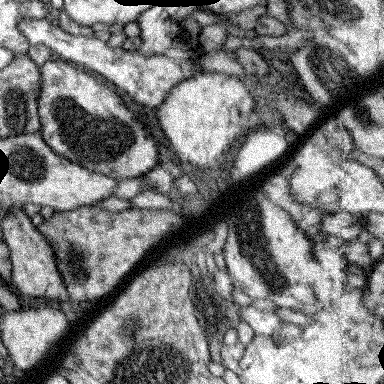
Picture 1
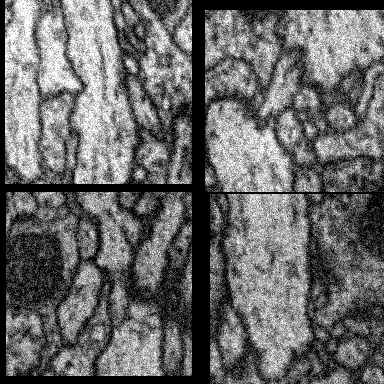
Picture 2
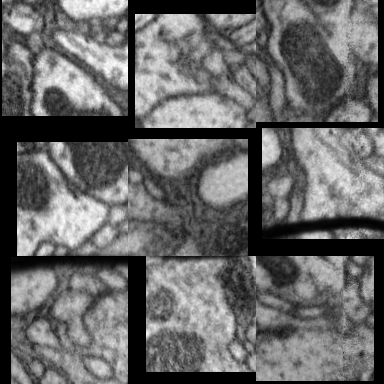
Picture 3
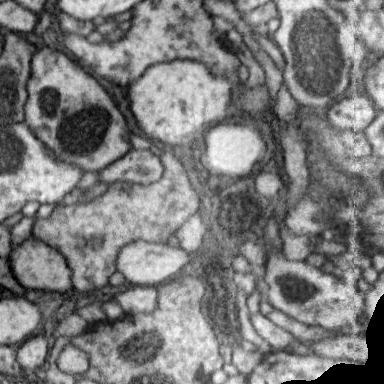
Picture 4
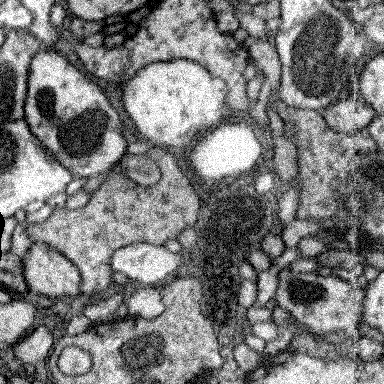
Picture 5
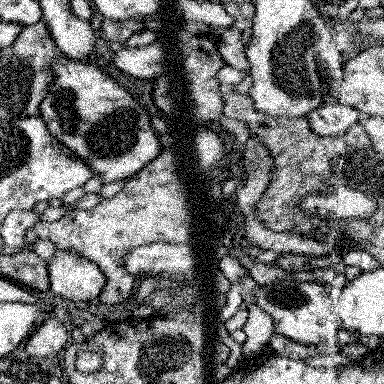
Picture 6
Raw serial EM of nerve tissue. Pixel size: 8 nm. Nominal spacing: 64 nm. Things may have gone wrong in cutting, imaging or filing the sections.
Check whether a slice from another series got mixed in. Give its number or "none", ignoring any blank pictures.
2

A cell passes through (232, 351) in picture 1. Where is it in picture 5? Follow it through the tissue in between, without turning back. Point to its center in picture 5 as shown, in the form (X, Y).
(247, 360)

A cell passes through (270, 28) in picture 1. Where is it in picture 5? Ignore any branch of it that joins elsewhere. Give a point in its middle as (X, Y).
(272, 10)

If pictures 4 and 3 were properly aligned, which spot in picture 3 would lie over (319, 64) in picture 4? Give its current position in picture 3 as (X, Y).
(313, 74)

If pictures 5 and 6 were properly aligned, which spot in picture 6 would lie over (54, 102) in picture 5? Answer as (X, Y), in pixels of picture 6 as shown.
(75, 100)

